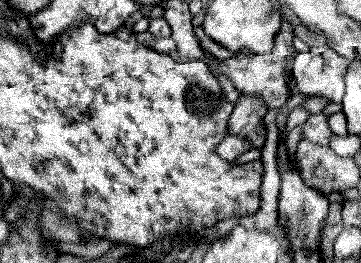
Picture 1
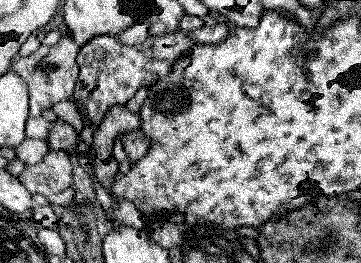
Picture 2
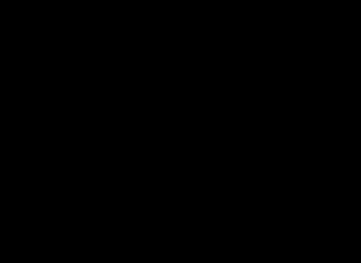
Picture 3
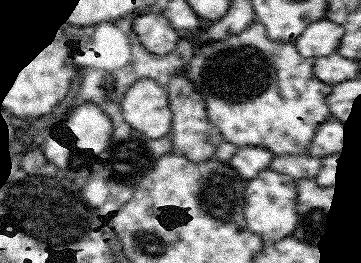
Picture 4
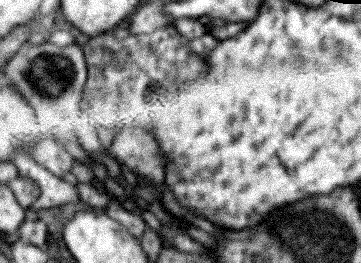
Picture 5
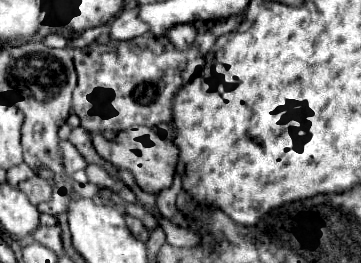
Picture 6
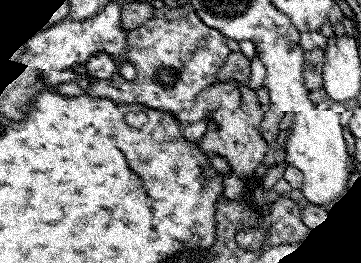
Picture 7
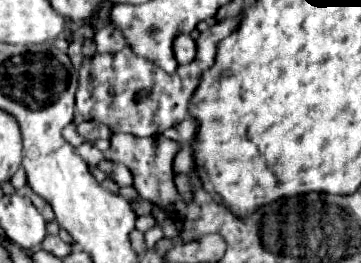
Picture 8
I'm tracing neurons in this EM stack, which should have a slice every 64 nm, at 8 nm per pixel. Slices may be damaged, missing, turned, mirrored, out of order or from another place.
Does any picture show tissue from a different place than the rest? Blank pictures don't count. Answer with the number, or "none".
4

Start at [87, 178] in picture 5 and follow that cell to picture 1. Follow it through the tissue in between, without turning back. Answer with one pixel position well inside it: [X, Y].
[298, 117]

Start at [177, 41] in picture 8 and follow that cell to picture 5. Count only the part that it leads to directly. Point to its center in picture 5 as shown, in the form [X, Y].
[190, 28]

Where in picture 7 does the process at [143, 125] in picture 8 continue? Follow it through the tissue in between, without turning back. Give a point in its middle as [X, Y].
[176, 55]

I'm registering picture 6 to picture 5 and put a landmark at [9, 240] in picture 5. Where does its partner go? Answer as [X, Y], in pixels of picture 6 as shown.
[18, 239]

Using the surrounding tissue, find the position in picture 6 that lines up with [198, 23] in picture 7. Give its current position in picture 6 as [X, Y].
[82, 80]

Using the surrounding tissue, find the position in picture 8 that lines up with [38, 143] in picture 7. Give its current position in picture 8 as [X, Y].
[299, 26]

